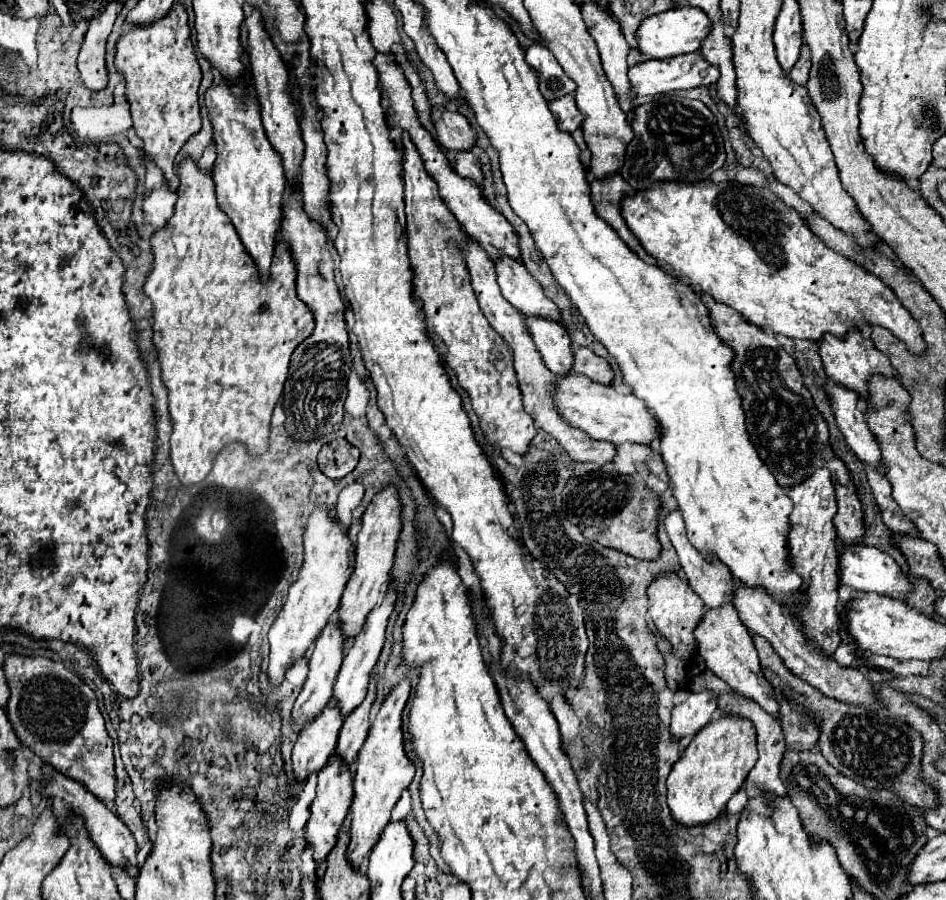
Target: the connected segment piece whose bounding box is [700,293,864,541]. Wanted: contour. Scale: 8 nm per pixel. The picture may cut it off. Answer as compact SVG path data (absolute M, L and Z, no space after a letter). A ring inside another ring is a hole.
M700 293L700 297L710 309L710 317L714 321L718 337L722 337L722 341L726 341L736 351L732 371L736 375L736 389L742 397L742 407L746 413L746 429L760 459L784 489L802 483L818 469L828 469L836 481L838 513L834 515L834 529L838 533L838 539L862 541L864 523L856 487L846 465L830 449L826 421L816 411L812 395L804 387L802 373L798 371L794 359L784 351L774 335L758 331L758 327L748 323L738 311L714 301L706 293Z

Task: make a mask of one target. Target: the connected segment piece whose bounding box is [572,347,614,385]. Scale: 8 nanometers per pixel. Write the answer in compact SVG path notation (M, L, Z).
M584 347L574 351L574 367L572 367L572 371L582 373L582 375L586 375L592 381L602 383L602 385L608 385L612 381L612 377L614 377L610 365L602 357L594 355L590 349L584 349Z

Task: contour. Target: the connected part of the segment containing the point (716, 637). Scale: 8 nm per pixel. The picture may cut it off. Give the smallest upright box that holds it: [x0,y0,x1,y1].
[694,603,778,717]

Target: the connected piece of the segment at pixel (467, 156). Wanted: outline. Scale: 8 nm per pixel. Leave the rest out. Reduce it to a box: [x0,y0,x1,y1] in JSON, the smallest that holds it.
[454,151,482,185]

